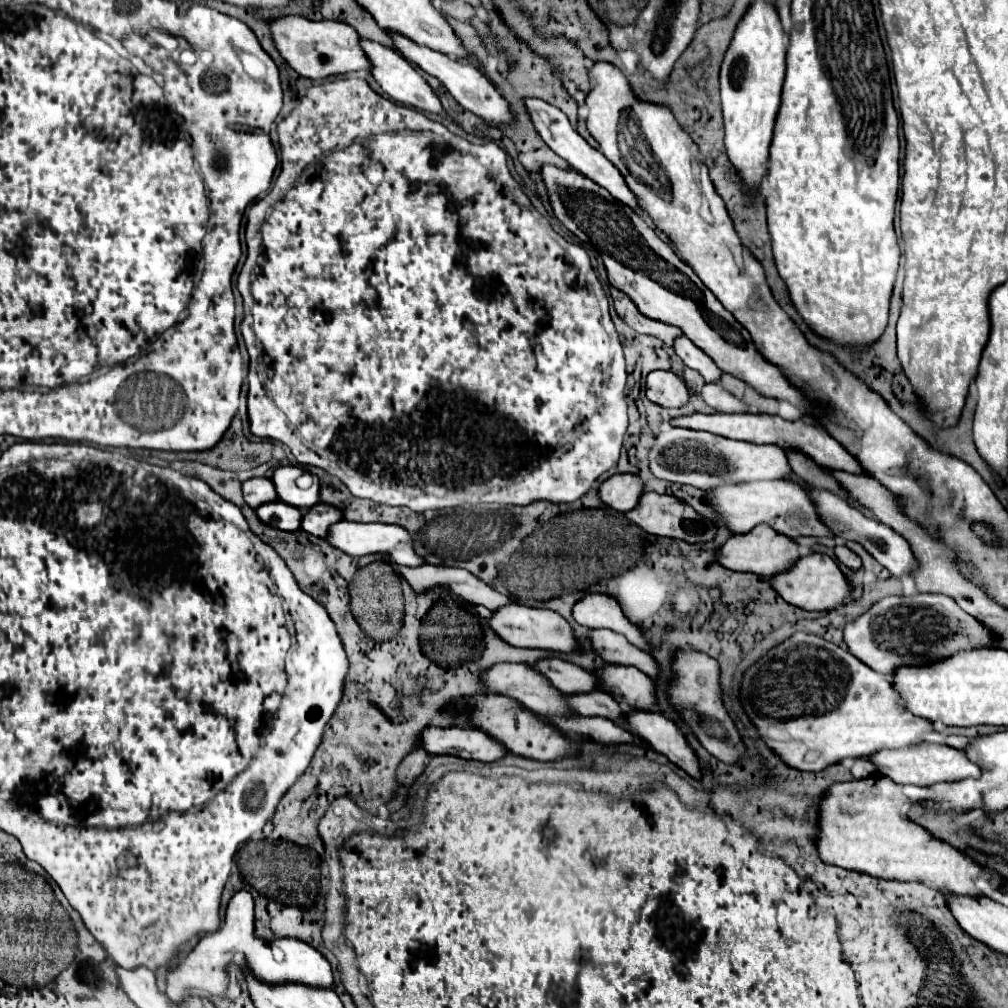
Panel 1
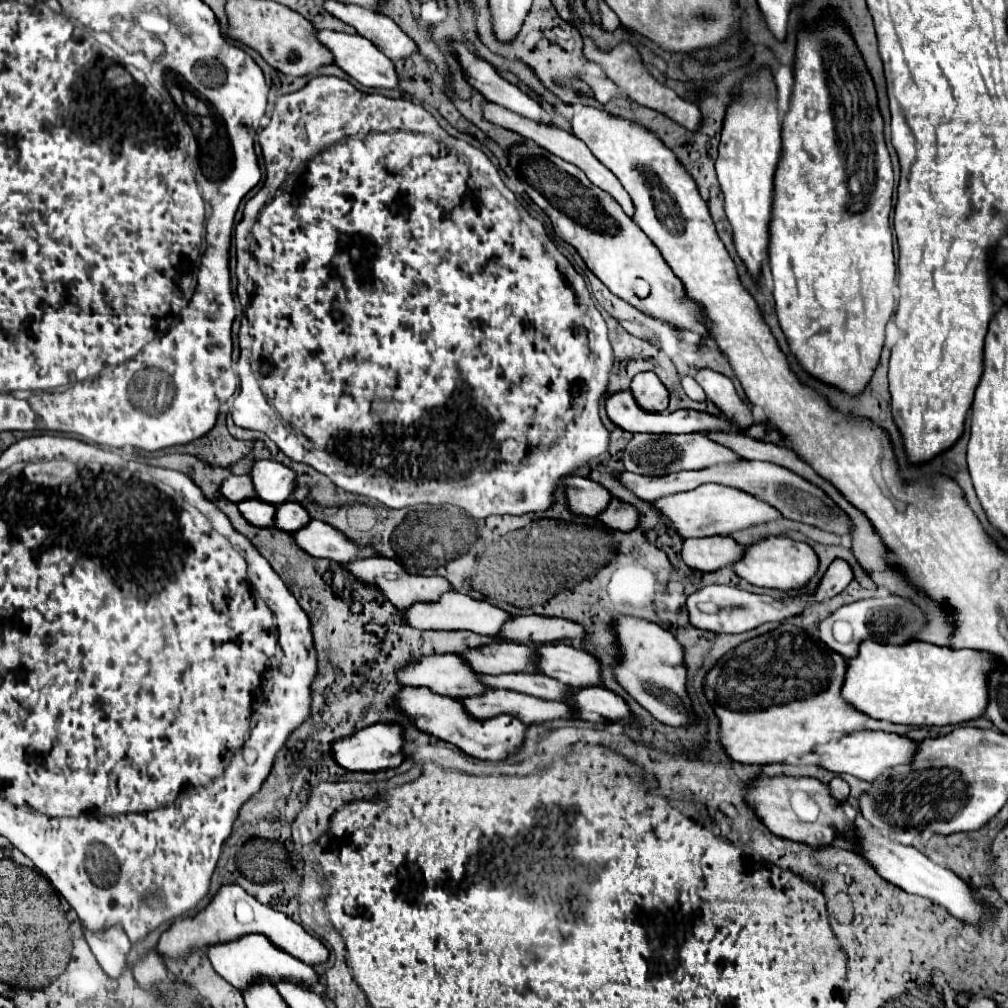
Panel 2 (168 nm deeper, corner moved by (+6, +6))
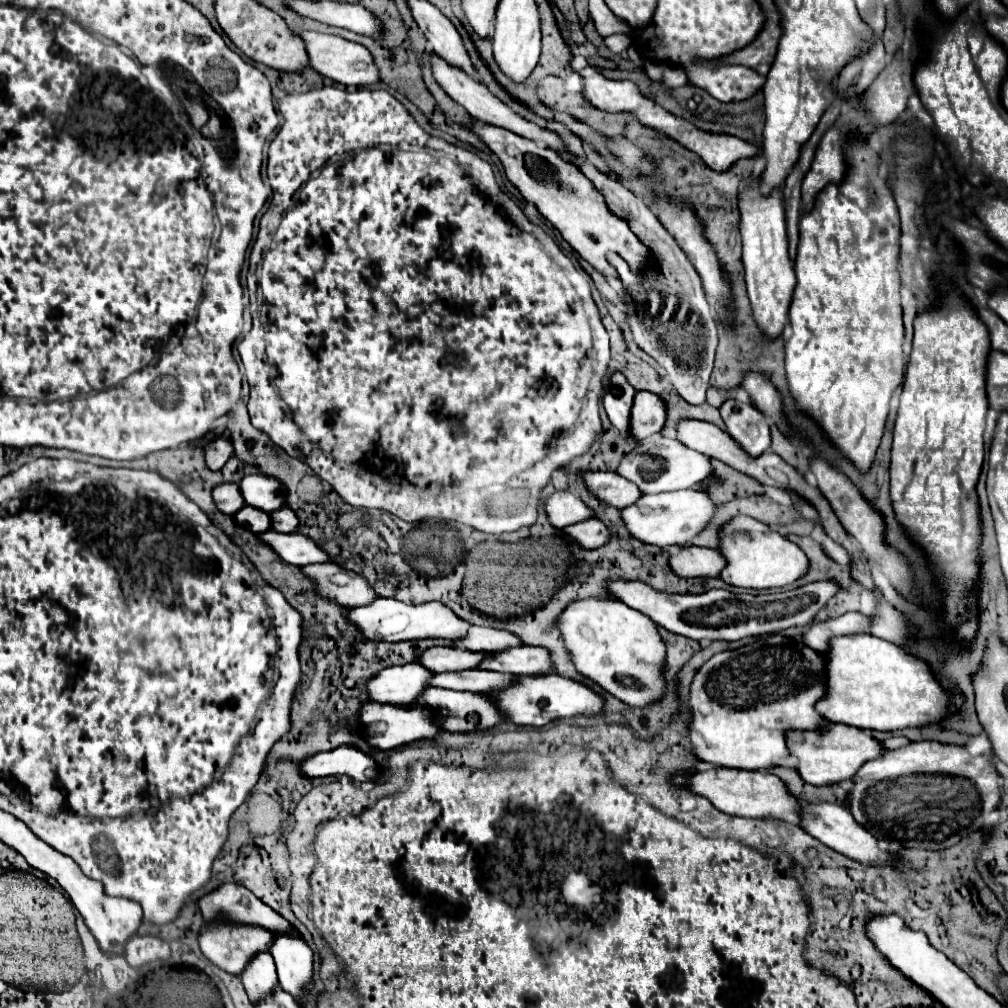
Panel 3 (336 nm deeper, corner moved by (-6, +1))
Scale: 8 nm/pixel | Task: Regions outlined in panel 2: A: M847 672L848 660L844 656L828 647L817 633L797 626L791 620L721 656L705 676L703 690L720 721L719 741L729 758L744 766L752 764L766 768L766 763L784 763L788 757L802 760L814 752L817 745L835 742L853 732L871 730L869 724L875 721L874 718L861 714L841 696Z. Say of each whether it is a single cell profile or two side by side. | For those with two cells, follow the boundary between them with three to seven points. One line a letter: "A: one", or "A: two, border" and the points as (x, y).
A: one

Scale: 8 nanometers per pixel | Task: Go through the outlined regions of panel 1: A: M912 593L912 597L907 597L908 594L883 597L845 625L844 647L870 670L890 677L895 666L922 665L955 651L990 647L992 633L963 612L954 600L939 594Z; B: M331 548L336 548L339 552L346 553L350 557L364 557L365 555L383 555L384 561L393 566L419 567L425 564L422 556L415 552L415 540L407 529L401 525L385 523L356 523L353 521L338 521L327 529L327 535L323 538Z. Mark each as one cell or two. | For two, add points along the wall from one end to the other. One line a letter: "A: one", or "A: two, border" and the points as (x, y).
A: one
B: one

